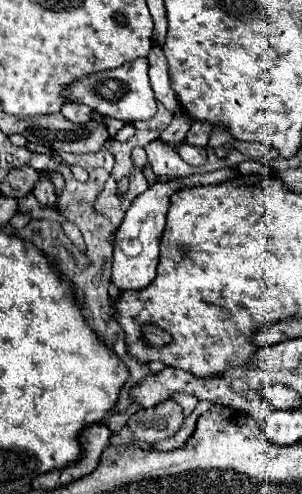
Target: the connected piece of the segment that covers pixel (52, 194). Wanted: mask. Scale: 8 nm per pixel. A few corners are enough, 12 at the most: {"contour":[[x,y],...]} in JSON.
{"contour":[[46,172],[34,186],[34,196],[44,206],[56,202],[54,184]]}

